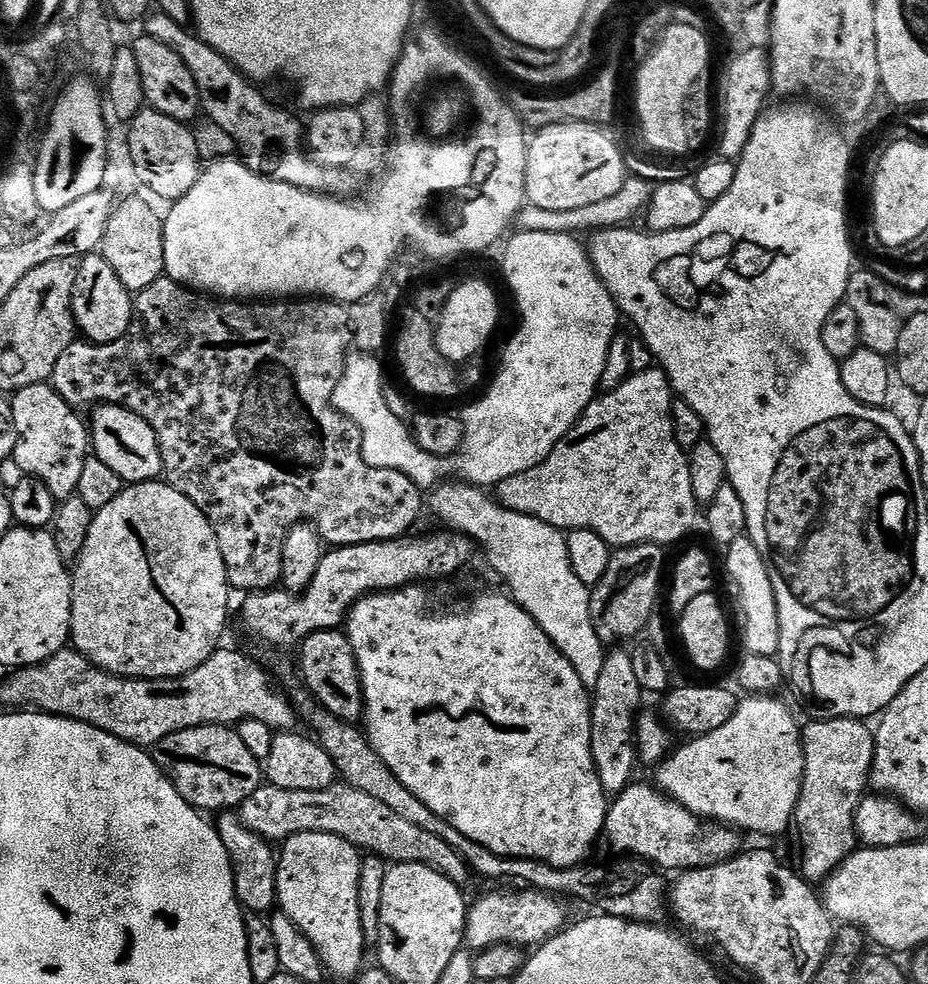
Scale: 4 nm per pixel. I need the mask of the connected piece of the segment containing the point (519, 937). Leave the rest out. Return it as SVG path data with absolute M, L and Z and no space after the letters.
M492 890L476 905L471 905L468 919L464 922L464 939L473 953L488 948L511 946L517 950L535 949L563 932L569 923L568 912L557 897L535 890Z

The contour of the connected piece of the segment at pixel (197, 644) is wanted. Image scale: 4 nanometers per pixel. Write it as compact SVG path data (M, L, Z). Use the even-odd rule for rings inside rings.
M149 482L147 484L134 484L125 487L123 492L118 494L118 498L114 498L114 502L110 502L110 506L106 506L102 511L95 513L90 526L90 535L86 537L86 546L82 546L82 554L76 560L74 571L72 572L72 634L70 644L75 651L82 653L91 664L96 665L104 672L110 672L114 676L123 676L130 680L177 680L179 676L185 676L187 672L193 672L198 666L202 666L202 662L206 662L221 647L220 639L224 636L224 627L228 624L228 592L230 593L230 585L228 583L228 575L226 574L226 564L222 562L222 550L218 550L218 538L214 534L214 530L210 526L210 522L206 518L206 514L202 514L202 510L198 510L198 506L194 506L194 502L190 502L190 498L183 496L176 488L171 488L166 482Z

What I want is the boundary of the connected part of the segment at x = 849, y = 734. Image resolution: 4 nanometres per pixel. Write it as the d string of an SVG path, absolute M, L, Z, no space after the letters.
M847 716L833 720L813 719L812 724L804 724L802 739L804 741L804 777L802 790L798 794L798 806L792 815L791 827L796 828L796 840L800 843L800 865L798 871L809 882L823 882L828 879L848 856L858 847L855 832L855 814L860 801L870 788L874 750L876 749L876 733L867 728L860 718Z

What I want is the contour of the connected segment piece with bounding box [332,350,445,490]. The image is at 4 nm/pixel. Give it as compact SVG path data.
M349 351L342 378L338 382L338 390L334 390L332 404L341 415L354 422L362 434L362 454L369 466L398 470L419 484L421 489L431 489L441 479L439 476L444 472L445 461L439 456L423 452L412 437L409 425L390 412L382 398L386 375L376 359L371 352Z

